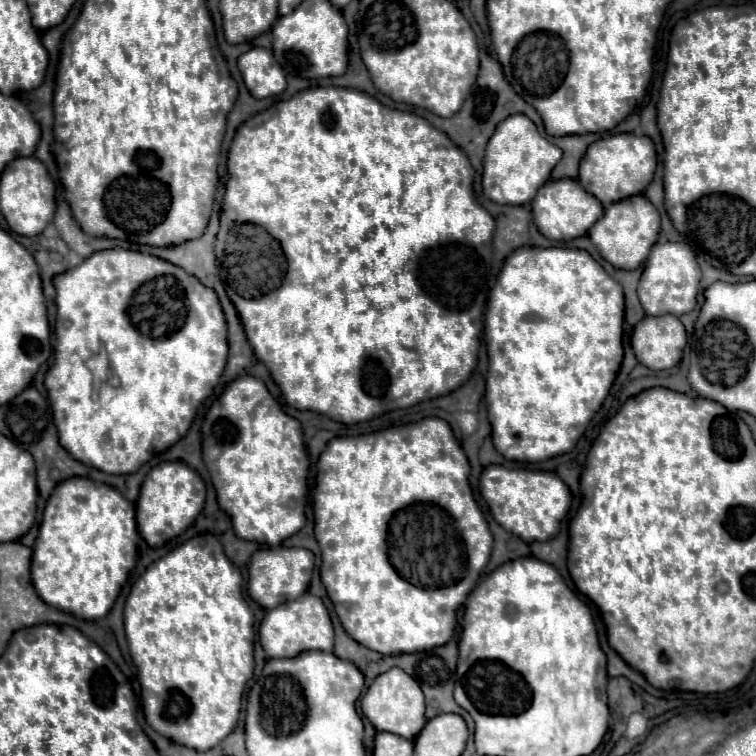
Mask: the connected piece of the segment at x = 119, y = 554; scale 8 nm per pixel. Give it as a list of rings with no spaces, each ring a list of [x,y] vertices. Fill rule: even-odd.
[[[68,478],[60,482],[46,502],[42,514],[40,534],[34,544],[32,556],[32,582],[40,598],[64,612],[70,612],[84,620],[96,620],[110,612],[128,572],[136,564],[136,540],[138,530],[134,524],[134,504],[130,504],[116,488],[108,484],[96,484],[88,478]]]

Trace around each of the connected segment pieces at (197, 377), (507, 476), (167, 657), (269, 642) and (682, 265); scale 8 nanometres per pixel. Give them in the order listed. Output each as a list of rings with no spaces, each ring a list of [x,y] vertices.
[[[124,248],[94,252],[80,266],[54,276],[52,284],[56,288],[54,366],[46,372],[44,386],[60,444],[86,466],[108,474],[132,474],[188,432],[198,406],[222,376],[228,344],[218,296],[182,268]]]
[[[488,466],[480,476],[480,492],[494,520],[508,532],[520,536],[524,542],[552,538],[560,528],[560,520],[570,508],[570,490],[554,472]]]
[[[198,534],[152,562],[126,598],[124,630],[138,668],[146,722],[168,740],[198,752],[222,742],[238,722],[242,692],[254,672],[254,614],[242,596],[242,574],[226,558],[222,544],[212,534]]]
[[[302,594],[296,600],[284,602],[274,610],[268,610],[260,624],[260,644],[268,658],[292,658],[304,650],[322,650],[332,652],[334,646],[334,628],[330,614],[322,600],[312,594]]]
[[[684,242],[654,244],[638,282],[638,298],[648,316],[674,314],[682,316],[696,306],[696,294],[700,284],[700,266],[694,252]]]

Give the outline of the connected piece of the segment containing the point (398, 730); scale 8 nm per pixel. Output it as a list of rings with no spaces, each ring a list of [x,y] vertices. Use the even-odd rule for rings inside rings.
[[[390,668],[388,672],[374,678],[374,682],[360,700],[360,710],[376,730],[386,730],[408,740],[414,738],[426,724],[424,694],[420,686],[418,682],[414,682],[414,678],[410,678],[404,670],[398,668]]]

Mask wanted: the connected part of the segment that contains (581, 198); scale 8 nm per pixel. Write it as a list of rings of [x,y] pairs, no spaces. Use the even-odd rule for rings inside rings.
[[[562,178],[562,180],[548,180],[532,200],[532,218],[538,230],[550,240],[572,240],[584,236],[592,224],[602,216],[602,204],[586,190],[582,190],[578,180]]]

